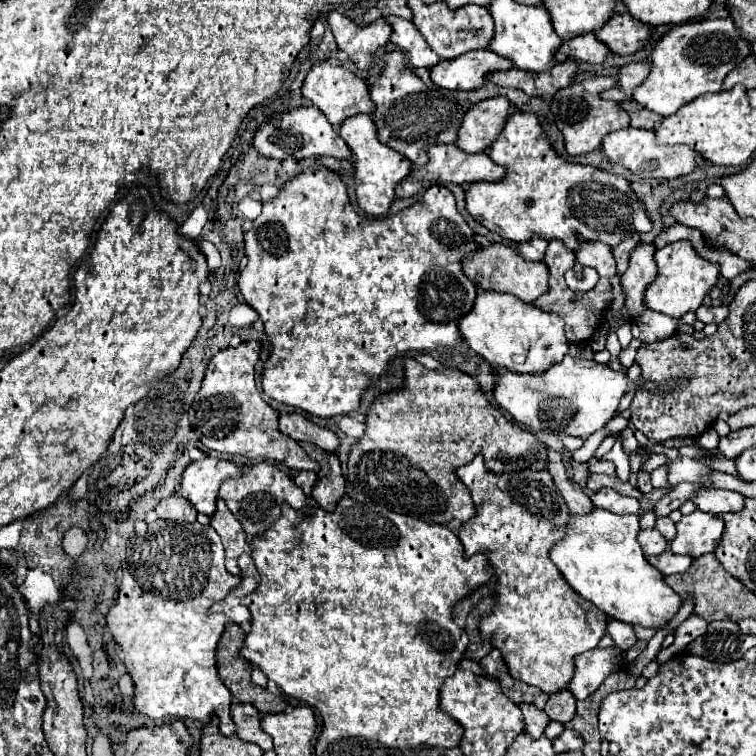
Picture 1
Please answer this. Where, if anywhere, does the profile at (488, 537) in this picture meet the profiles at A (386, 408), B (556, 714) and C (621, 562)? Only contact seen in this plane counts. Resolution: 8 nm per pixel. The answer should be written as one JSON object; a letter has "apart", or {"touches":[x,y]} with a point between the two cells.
{"A":{"touches":[491,472]},"B":{"touches":[559,691]},"C":{"touches":[567,580]}}

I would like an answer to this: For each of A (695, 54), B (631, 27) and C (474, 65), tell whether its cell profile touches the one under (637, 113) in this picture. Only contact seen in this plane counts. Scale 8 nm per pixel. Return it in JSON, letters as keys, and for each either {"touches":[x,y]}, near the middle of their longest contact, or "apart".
{"A":{"touches":[647,108]},"B":"apart","C":"apart"}

